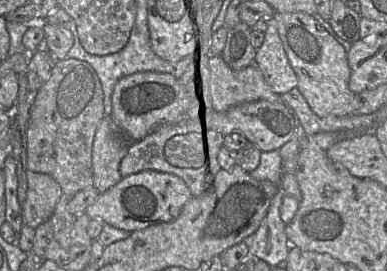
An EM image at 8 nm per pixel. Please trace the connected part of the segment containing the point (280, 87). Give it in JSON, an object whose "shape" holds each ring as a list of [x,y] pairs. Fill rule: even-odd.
{"shape":[[[270,17],[263,44],[256,51],[255,64],[277,94],[283,95],[297,87],[297,75],[288,60],[275,17]]]}

